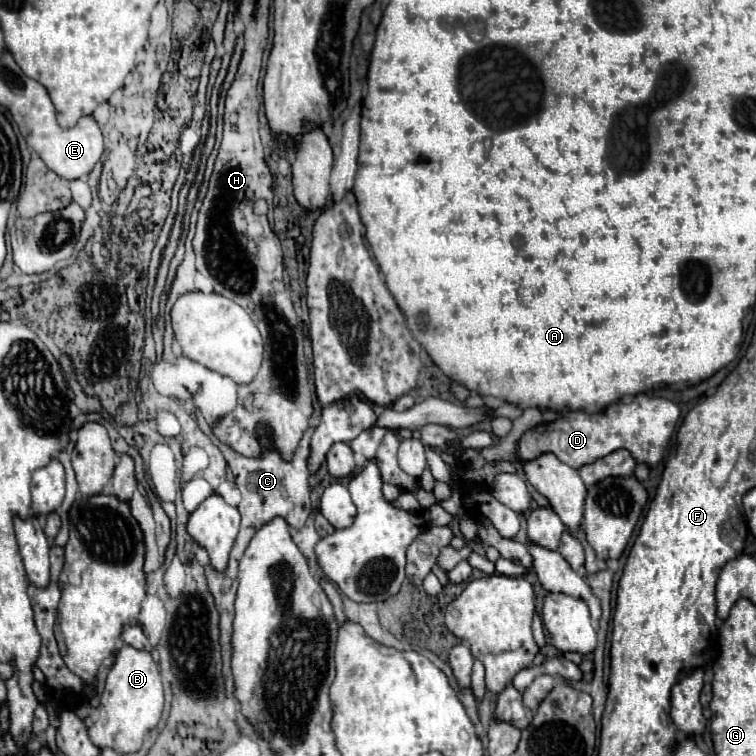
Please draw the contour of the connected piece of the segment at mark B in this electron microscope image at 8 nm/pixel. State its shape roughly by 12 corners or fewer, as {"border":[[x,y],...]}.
{"border":[[131,645],[105,681],[97,747],[139,751],[159,723],[159,663]]}

